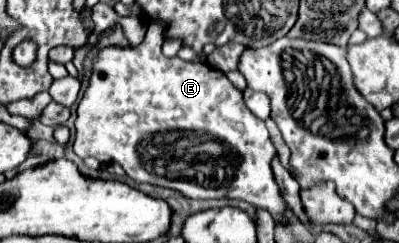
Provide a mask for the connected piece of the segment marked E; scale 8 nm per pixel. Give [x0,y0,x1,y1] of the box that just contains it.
[74,22,284,224]

